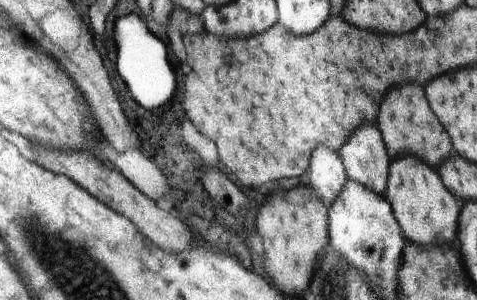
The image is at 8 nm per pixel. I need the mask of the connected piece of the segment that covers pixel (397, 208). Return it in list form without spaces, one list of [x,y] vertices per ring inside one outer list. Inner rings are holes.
[[[414,155],[392,159],[389,169],[384,197],[392,205],[406,241],[423,247],[446,246],[442,242],[452,242],[459,232],[458,214],[461,212],[439,172]]]

